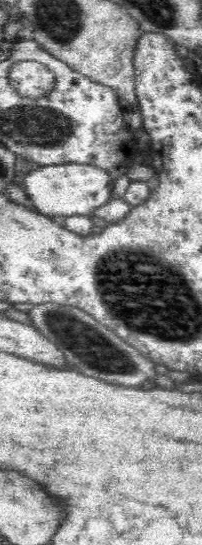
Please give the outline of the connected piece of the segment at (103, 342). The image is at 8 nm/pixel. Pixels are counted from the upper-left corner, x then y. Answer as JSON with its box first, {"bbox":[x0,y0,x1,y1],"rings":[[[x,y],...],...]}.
{"bbox":[26,301,157,388],"rings":[[[47,301],[31,304],[26,315],[37,333],[60,348],[73,369],[83,376],[97,378],[113,386],[125,386],[125,388],[141,388],[145,382],[157,378],[156,364],[149,357],[129,347],[110,328],[98,323],[88,312],[80,308]]]}

